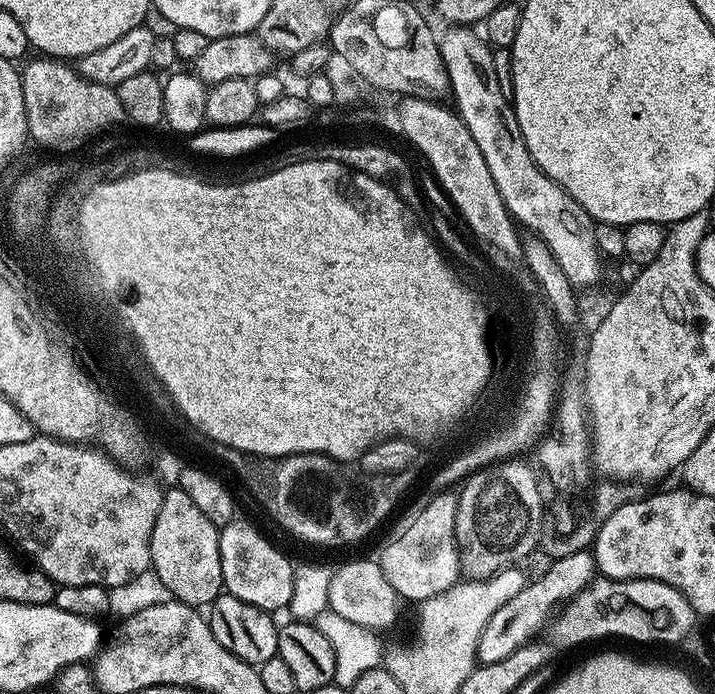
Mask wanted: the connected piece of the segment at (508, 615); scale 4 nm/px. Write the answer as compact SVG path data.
M588 550L553 559L549 564L549 568L537 580L529 579L524 588L518 590L518 594L514 594L510 602L506 602L506 606L494 610L494 618L486 622L486 630L482 630L478 638L476 658L480 664L501 662L514 654L523 644L536 640L541 635L540 631L543 630L544 623L552 615L553 619L569 601L588 588L598 576L595 555Z

